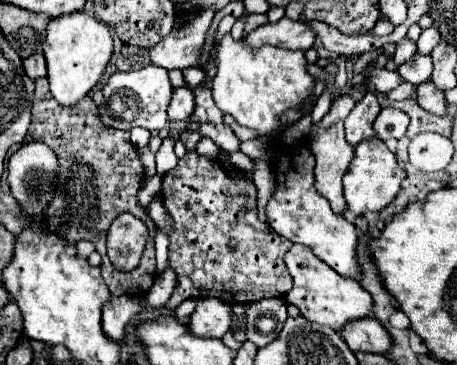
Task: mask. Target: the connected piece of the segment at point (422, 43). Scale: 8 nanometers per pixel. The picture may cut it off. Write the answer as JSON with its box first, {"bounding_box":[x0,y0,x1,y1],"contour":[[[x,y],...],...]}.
{"bounding_box":[417,28,441,56],"contour":[[[427,28],[427,30],[423,30],[423,32],[421,32],[421,38],[419,38],[419,42],[417,42],[417,52],[423,54],[423,56],[429,56],[431,50],[439,44],[439,40],[441,40],[441,36],[439,36],[437,28]]]}

